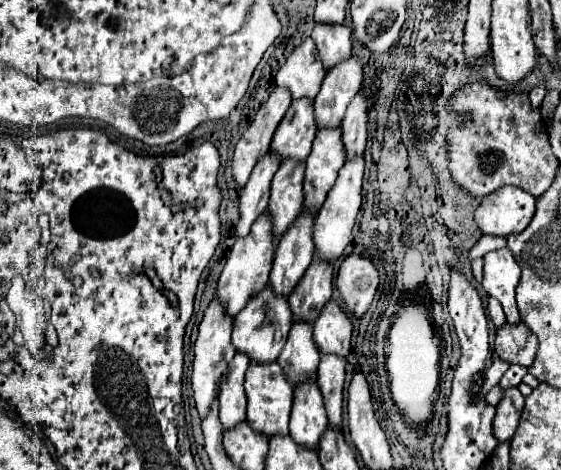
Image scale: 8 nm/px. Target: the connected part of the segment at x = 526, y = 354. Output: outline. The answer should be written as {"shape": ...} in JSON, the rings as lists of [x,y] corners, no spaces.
{"shape":[[[508,321],[496,333],[496,355],[506,363],[532,365],[538,349],[538,339],[520,321],[510,325]]]}

